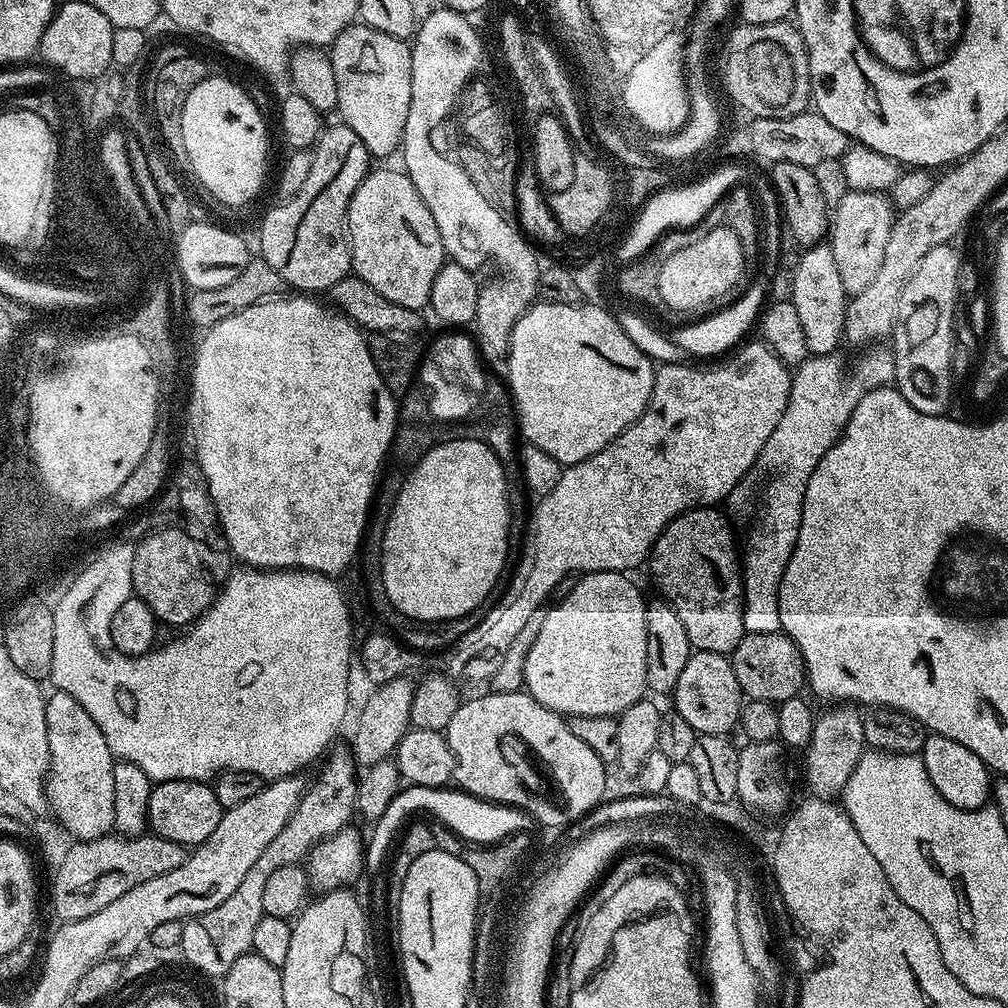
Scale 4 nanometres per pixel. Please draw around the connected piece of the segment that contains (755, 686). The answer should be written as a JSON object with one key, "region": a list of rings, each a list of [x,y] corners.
{"region":[[[783,631],[774,634],[745,634],[738,646],[731,649],[730,659],[734,678],[738,678],[740,691],[748,700],[761,700],[779,706],[784,700],[801,695],[805,687],[804,660],[800,657],[796,643]]]}

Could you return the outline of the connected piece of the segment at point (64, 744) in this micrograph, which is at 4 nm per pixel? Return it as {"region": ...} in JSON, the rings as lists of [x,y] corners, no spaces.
{"region":[[[59,690],[53,691],[53,696],[49,695],[44,702],[46,710],[46,738],[50,742],[50,762],[48,763],[48,775],[46,777],[46,791],[48,794],[48,806],[51,815],[56,815],[55,819],[61,829],[68,833],[69,837],[75,838],[77,841],[97,840],[99,836],[109,835],[113,831],[112,823],[114,822],[114,766],[117,761],[114,759],[110,746],[106,746],[106,738],[102,738],[102,730],[98,730],[98,726],[94,722],[94,718],[90,718],[90,714],[86,714],[86,710],[74,698],[70,698],[70,694]]]}

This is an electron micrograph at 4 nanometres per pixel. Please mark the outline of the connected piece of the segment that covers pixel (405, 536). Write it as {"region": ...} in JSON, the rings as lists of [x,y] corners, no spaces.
{"region":[[[448,444],[448,448],[436,448],[436,452],[425,453],[423,463],[416,463],[405,475],[399,498],[394,514],[390,514],[389,525],[385,527],[386,594],[389,595],[392,605],[402,614],[415,620],[453,620],[481,607],[485,603],[483,600],[491,594],[492,587],[495,586],[496,579],[508,560],[510,544],[508,499],[504,496],[504,480],[500,480],[500,468],[496,468],[496,460],[492,460],[492,456],[488,456],[488,452],[480,448],[480,444]]]}

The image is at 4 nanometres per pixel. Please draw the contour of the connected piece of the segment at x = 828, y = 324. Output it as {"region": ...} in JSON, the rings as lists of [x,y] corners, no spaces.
{"region":[[[828,242],[813,244],[811,248],[799,253],[796,267],[792,269],[792,295],[790,297],[794,310],[798,310],[798,318],[802,321],[802,331],[806,334],[806,346],[813,356],[831,356],[836,347],[844,340],[844,323],[850,299],[842,286],[842,278],[838,274],[838,262],[834,262],[832,245]]]}

